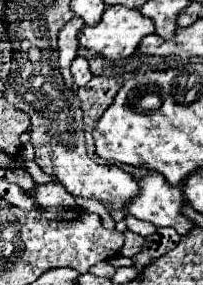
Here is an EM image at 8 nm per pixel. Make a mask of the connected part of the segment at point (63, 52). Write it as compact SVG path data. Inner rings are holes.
M73 17L73 21L69 21L69 25L65 25L65 29L61 29L59 33L59 67L63 81L69 88L73 87L69 65L77 57L77 33L83 29L83 25L85 23L81 21L81 17Z

